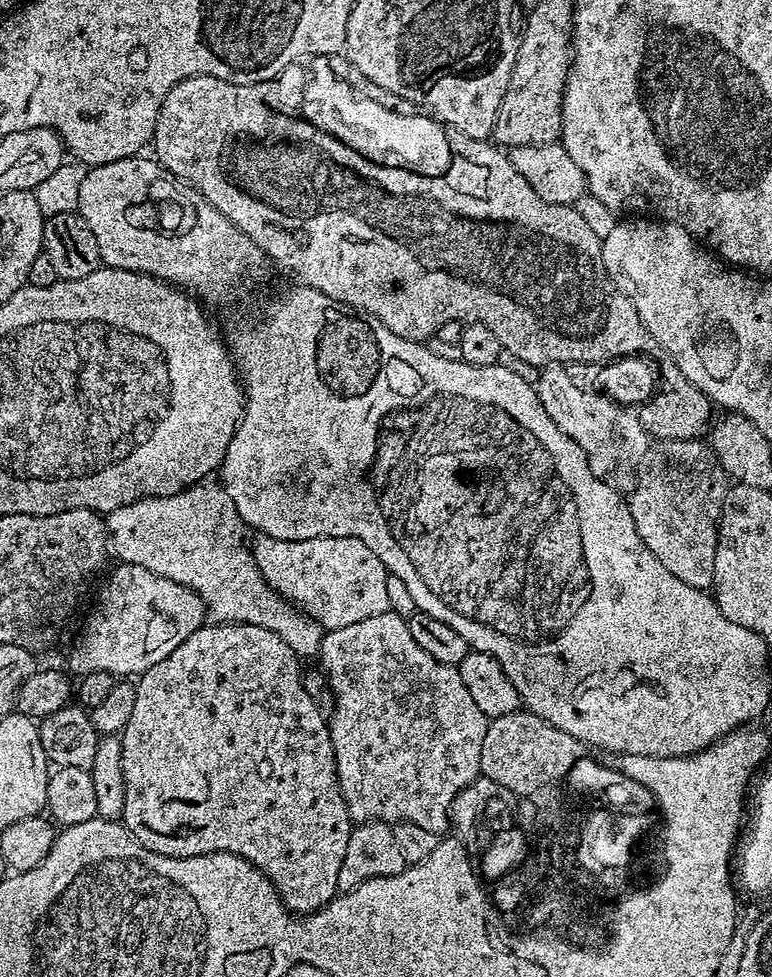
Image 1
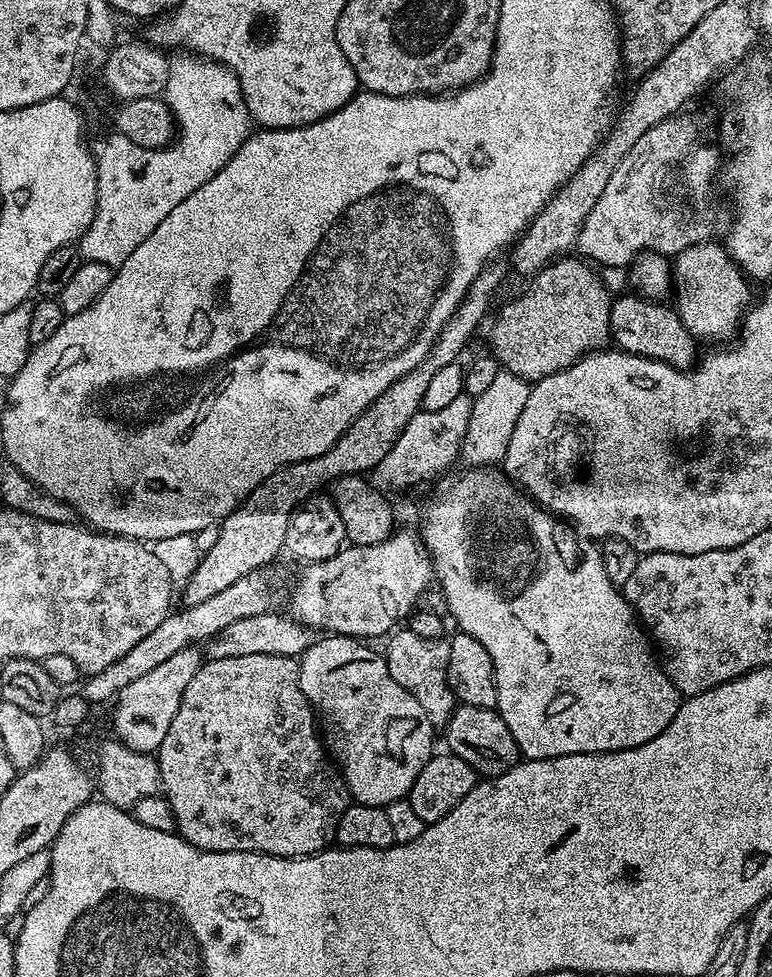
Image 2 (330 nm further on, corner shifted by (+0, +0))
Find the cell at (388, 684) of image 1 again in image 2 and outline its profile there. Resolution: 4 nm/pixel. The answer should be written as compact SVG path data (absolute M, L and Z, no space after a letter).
M396 630L387 637L386 643L388 643L388 649L383 649L382 655L388 661L388 669L394 682L398 682L402 690L418 698L422 710L426 710L433 726L447 724L448 719L452 717L452 712L458 707L456 695L448 685L448 659L450 658L448 640L418 638L418 634L413 632Z

